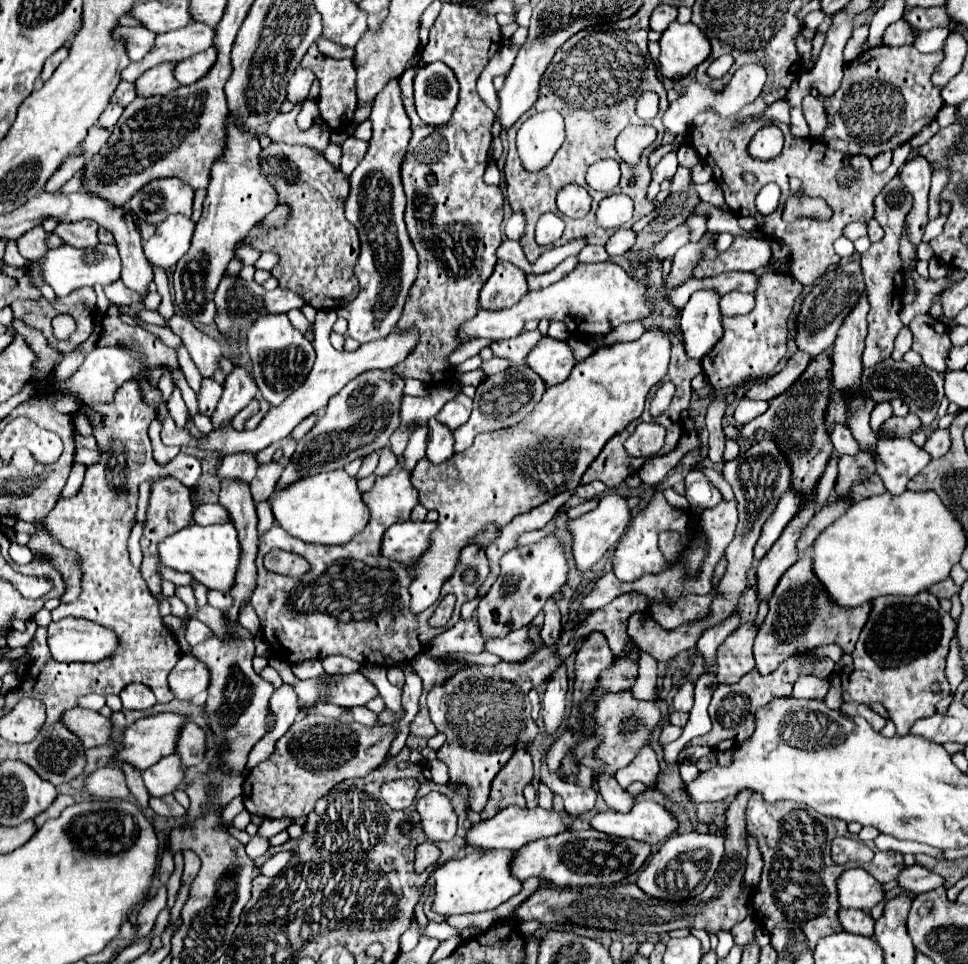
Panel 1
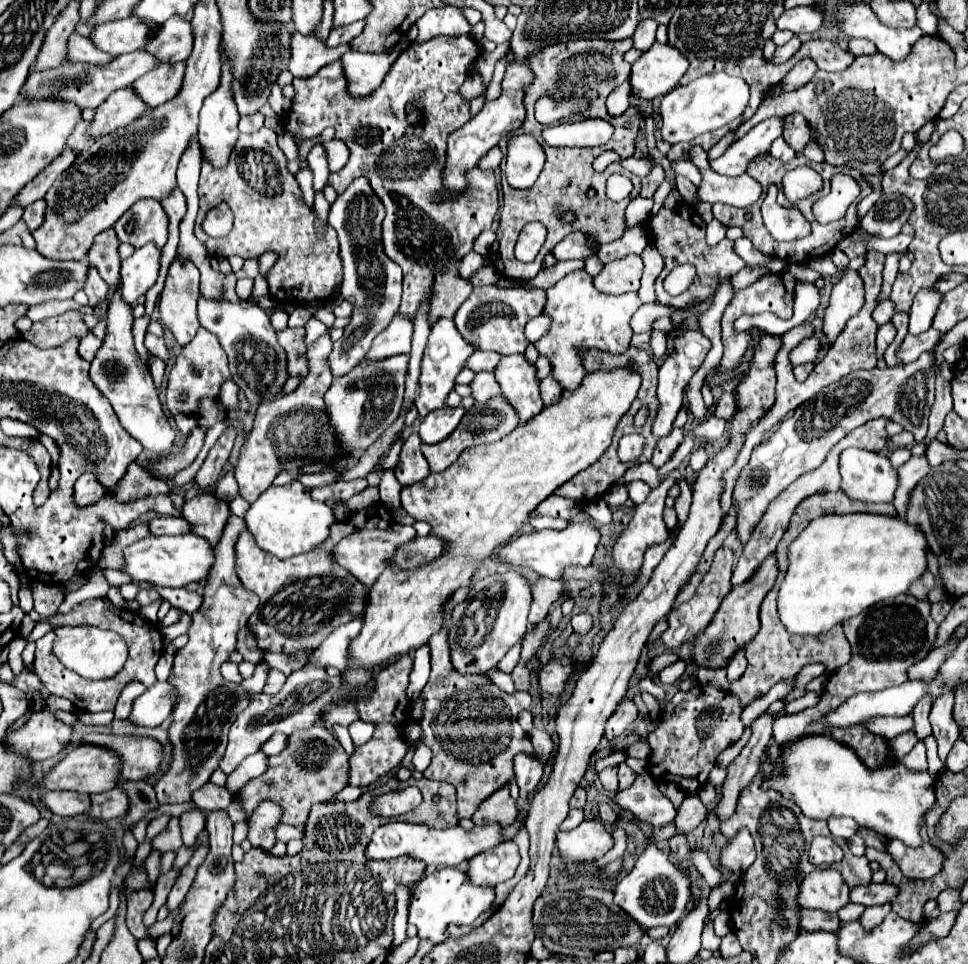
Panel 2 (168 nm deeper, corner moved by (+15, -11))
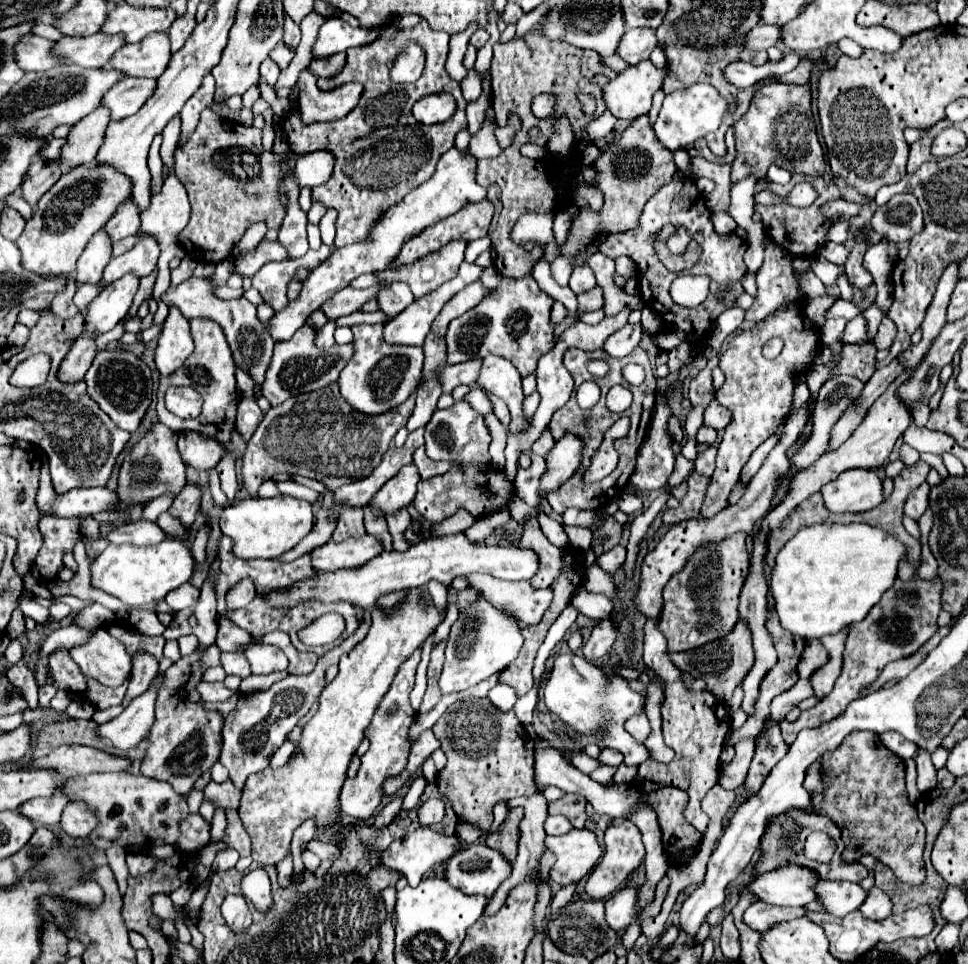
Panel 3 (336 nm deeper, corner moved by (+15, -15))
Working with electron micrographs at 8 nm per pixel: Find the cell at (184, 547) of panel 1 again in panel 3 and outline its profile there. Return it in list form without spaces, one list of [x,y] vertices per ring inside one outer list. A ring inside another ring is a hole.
[[[166,539],[152,547],[136,545],[108,545],[92,565],[92,587],[102,589],[130,607],[142,607],[164,599],[168,591],[188,583],[194,573],[194,557],[188,543],[180,539]]]

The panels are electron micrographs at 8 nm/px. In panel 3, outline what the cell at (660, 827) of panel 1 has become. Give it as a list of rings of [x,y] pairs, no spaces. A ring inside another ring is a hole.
[[[586,827],[572,829],[568,835],[562,835],[562,837],[546,837],[544,843],[556,855],[556,863],[550,869],[550,879],[560,885],[568,885],[570,881],[580,881],[584,875],[592,871],[592,867],[596,867],[596,863],[600,861],[600,855],[604,855],[604,849],[600,847],[596,833]]]

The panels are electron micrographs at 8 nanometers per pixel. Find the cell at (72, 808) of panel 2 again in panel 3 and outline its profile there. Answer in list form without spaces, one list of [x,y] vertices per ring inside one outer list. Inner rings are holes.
[[[62,795],[30,799],[20,807],[20,813],[26,815],[36,825],[46,825],[46,827],[48,825],[58,825],[60,815],[62,815],[62,811],[68,803],[70,803],[70,799],[64,799]]]

